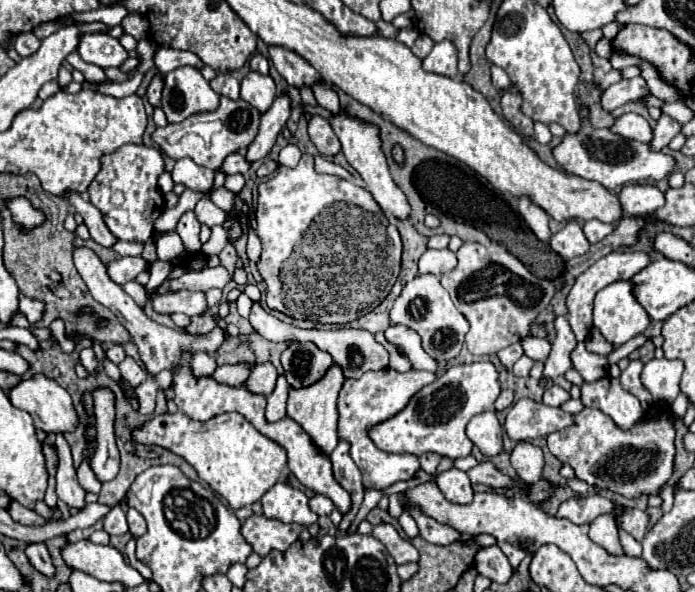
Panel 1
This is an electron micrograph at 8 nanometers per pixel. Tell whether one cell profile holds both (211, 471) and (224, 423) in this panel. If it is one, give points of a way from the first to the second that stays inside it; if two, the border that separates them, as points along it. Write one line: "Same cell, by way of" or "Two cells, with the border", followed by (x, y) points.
Same cell, by way of (231, 452)

